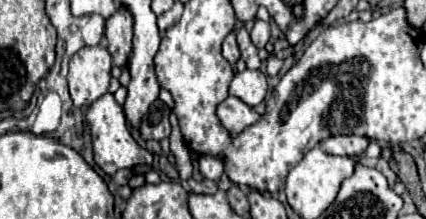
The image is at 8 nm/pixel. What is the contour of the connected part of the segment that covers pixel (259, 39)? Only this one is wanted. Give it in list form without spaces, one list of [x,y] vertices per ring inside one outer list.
[[[256,19],[256,21],[254,21],[254,27],[252,27],[252,31],[250,31],[250,39],[252,39],[252,43],[254,43],[258,49],[264,47],[264,45],[268,43],[268,39],[270,39],[270,23]]]

